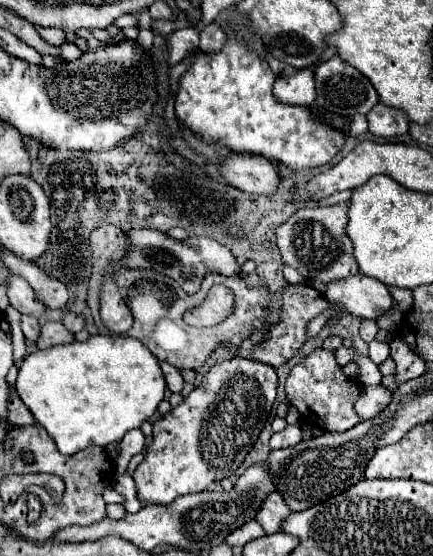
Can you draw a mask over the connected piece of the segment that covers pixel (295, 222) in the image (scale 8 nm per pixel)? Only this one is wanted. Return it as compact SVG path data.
M348 203L332 207L310 207L296 211L286 223L276 229L276 243L286 265L294 267L310 283L344 279L358 273L358 265L352 255L352 243L344 235Z

